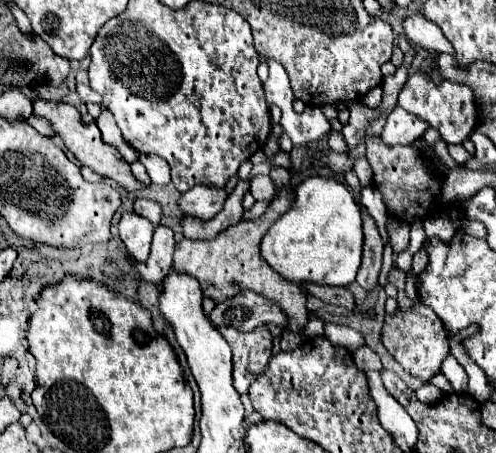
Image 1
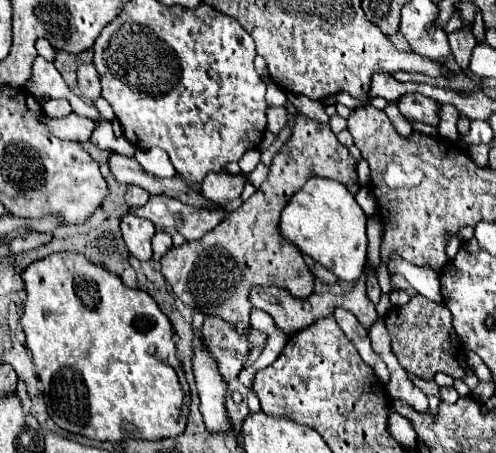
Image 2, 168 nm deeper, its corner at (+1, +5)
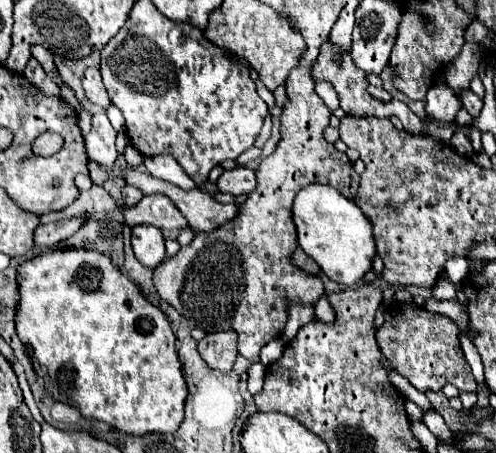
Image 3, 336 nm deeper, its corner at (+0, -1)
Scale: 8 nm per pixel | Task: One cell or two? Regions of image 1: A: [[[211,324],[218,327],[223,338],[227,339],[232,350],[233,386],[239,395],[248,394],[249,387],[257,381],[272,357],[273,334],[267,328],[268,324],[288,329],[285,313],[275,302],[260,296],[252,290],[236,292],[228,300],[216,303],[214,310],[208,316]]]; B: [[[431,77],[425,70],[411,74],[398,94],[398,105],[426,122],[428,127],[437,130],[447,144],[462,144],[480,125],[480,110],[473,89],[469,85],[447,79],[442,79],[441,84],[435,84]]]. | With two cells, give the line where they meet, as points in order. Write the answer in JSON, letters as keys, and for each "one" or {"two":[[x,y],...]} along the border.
{"A":{"two":[[266,325],[257,325],[247,332],[230,326],[221,326],[219,328]]},"B":"one"}

